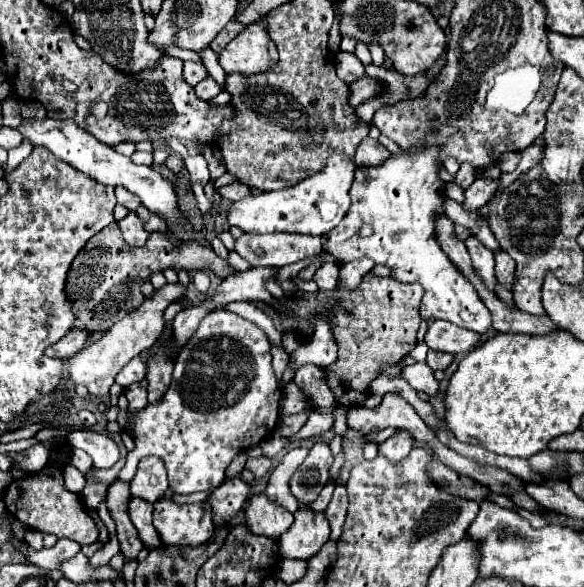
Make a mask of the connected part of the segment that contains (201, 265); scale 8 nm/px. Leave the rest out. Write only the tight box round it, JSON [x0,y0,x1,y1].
[65,223,237,333]

